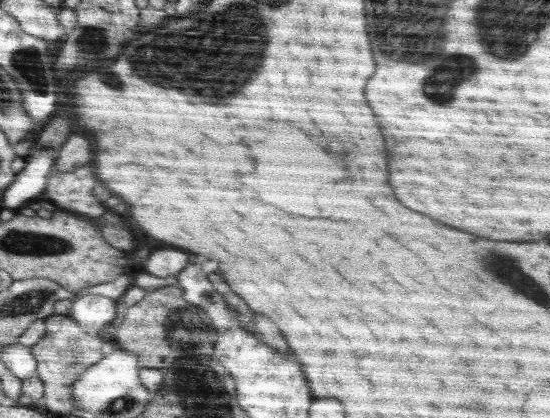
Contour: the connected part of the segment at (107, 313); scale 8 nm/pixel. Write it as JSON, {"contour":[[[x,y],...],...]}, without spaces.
{"contour":[[[84,295],[75,298],[68,316],[89,334],[96,335],[97,330],[101,330],[107,322],[118,322],[121,311],[115,299],[101,295]]]}

